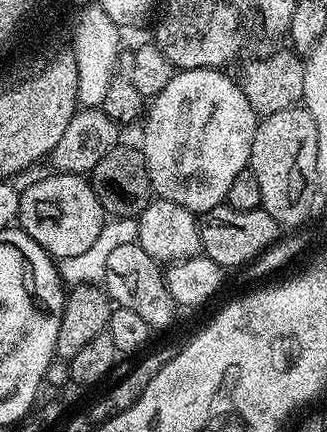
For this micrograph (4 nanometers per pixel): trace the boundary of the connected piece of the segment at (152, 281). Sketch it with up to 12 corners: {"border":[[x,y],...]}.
{"border":[[137,241],[120,244],[102,285],[115,306],[167,326],[177,307]]}

